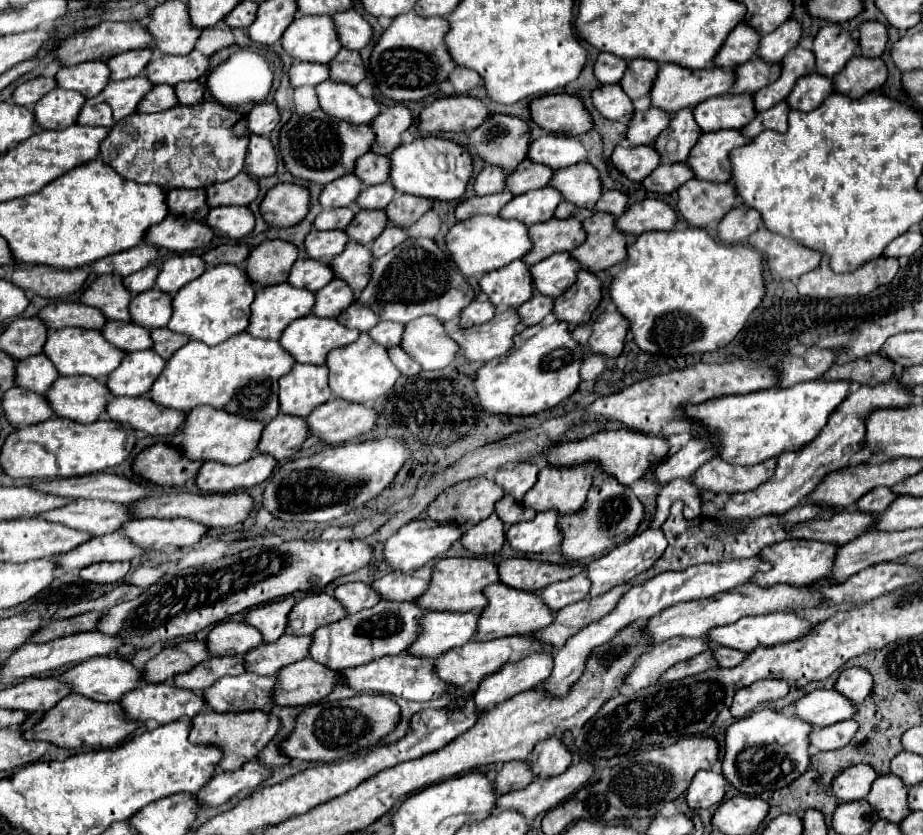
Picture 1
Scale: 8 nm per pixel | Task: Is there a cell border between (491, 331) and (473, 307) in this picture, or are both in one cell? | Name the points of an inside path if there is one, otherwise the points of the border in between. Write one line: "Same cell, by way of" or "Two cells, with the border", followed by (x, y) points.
Two cells, with the border (456, 328), (466, 329), (485, 324), (486, 322), (492, 320), (492, 318), (495, 316), (495, 312)

